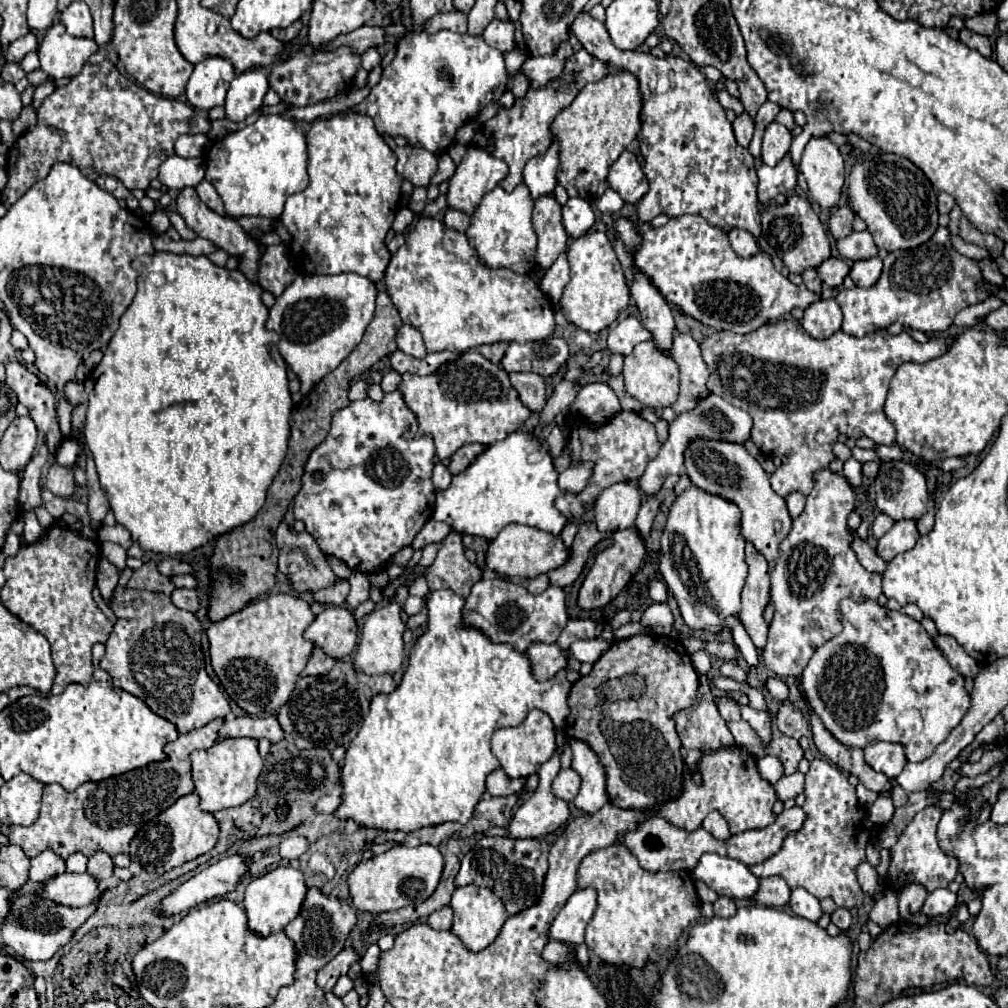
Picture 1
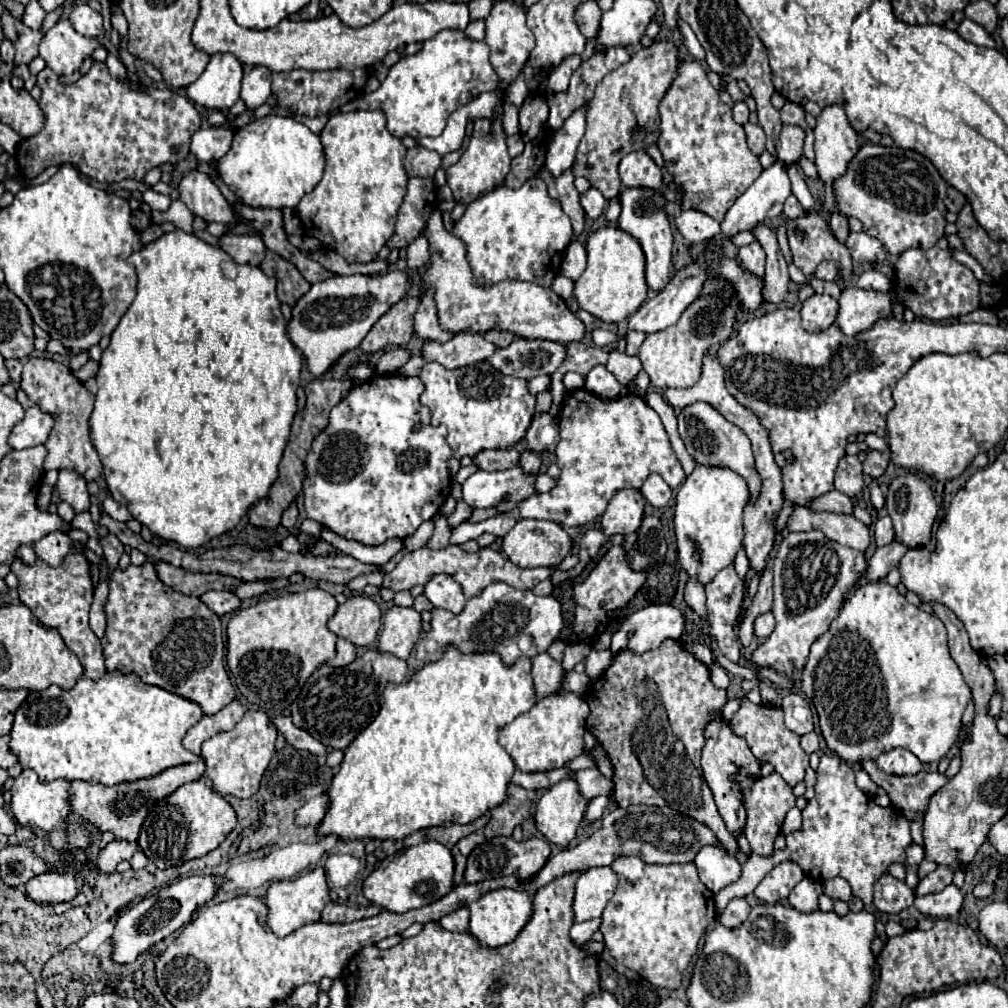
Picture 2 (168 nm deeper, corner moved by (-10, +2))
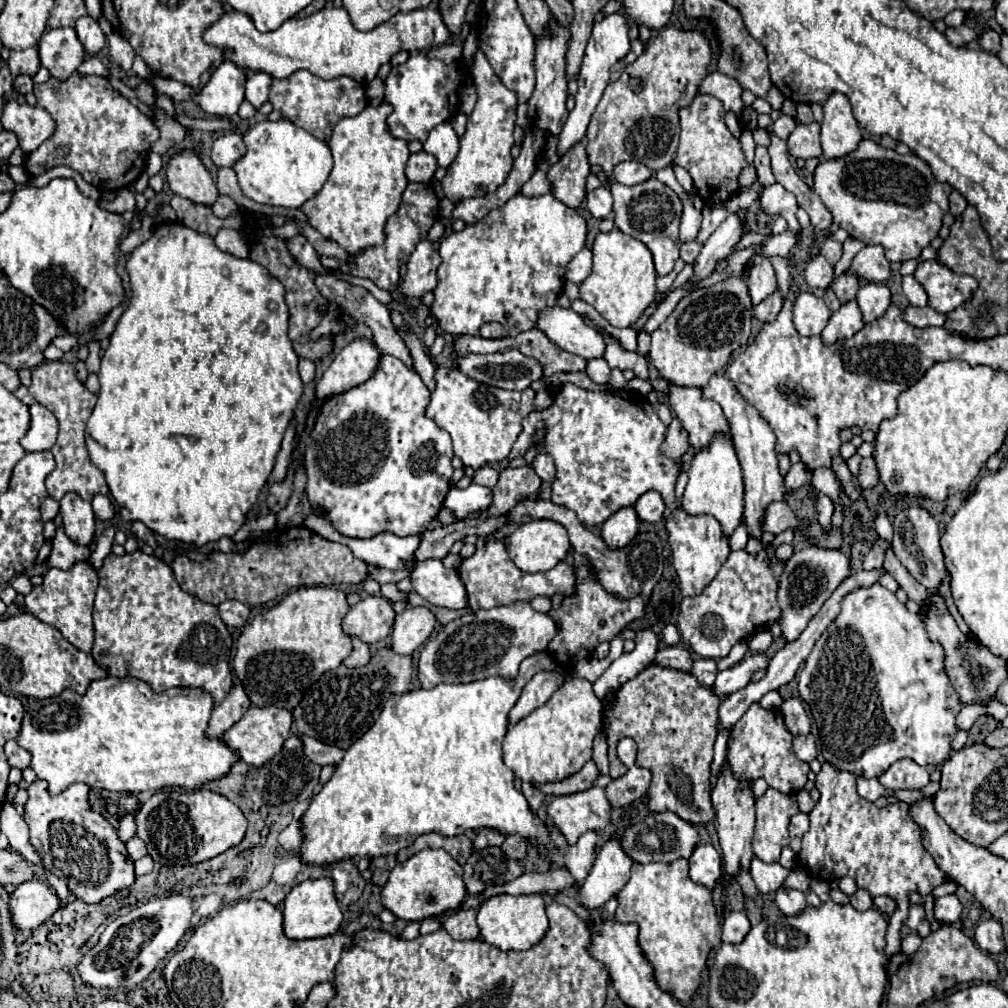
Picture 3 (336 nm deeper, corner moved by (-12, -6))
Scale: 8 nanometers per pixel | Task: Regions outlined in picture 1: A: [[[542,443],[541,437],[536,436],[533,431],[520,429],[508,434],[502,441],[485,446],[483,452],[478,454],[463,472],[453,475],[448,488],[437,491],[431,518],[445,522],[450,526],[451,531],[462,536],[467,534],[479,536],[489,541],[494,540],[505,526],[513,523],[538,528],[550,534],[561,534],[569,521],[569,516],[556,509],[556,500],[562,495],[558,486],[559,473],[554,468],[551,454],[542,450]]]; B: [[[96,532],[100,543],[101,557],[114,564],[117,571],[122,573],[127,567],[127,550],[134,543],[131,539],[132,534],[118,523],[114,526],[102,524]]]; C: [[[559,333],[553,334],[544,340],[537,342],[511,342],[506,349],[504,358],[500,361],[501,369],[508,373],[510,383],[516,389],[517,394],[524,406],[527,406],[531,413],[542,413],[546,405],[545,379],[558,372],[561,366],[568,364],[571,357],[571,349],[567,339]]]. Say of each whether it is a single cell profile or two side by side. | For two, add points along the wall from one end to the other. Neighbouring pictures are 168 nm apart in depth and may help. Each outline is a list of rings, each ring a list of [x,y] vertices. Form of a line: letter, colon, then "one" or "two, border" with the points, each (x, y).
A: one
B: two, border (100, 543), (106, 540), (113, 541), (119, 543), (126, 550)
C: two, border (508, 373), (533, 371), (544, 379)

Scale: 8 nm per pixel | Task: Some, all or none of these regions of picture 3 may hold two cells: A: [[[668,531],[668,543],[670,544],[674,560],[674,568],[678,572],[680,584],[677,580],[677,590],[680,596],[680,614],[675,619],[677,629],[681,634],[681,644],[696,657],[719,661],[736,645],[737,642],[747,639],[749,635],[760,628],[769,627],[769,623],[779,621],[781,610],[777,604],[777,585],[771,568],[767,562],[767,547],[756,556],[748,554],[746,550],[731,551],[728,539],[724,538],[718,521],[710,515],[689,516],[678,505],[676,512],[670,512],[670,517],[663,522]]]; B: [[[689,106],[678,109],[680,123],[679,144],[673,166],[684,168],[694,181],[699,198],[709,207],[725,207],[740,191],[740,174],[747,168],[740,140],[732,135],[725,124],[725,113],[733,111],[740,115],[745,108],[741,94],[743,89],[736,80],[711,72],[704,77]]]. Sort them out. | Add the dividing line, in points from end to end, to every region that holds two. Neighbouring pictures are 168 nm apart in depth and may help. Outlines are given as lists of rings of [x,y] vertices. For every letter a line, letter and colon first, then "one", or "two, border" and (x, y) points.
A: two, border (730, 550), (715, 576), (701, 592), (691, 597), (680, 598)
B: two, border (699, 92), (713, 95), (726, 111)

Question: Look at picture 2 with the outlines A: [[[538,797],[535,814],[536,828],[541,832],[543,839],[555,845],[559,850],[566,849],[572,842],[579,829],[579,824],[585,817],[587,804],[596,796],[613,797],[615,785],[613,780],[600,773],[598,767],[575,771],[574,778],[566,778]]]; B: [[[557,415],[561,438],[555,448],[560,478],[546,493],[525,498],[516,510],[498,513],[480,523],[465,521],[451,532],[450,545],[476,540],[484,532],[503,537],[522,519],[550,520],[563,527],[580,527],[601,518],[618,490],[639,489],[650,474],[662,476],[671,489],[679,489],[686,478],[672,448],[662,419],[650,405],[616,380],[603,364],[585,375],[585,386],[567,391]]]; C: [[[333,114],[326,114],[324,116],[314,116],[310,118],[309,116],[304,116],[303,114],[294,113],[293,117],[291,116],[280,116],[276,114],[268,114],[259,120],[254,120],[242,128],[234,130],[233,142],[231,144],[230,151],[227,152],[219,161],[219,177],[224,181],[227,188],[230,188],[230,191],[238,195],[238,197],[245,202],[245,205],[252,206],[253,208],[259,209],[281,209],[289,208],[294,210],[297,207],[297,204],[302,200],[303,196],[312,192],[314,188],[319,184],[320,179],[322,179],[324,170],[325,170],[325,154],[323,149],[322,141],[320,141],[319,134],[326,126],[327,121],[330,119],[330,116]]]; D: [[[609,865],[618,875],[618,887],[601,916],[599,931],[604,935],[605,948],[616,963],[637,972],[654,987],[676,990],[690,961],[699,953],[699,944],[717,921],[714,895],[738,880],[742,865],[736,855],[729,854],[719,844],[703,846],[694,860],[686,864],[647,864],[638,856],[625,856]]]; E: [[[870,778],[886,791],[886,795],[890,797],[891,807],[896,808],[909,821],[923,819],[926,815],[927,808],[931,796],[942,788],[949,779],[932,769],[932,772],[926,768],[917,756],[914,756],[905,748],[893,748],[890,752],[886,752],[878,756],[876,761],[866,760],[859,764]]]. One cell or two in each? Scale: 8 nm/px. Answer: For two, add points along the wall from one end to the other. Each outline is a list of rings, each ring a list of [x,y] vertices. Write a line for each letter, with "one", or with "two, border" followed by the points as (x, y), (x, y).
A: two, border (575, 778), (578, 784), (578, 791), (587, 801)
B: two, border (583, 387), (601, 397), (609, 398), (629, 392)
C: two, border (293, 118), (307, 125), (318, 135)
D: two, border (693, 861), (699, 879), (714, 894)
E: two, border (875, 761), (883, 771), (895, 775), (911, 775), (925, 767)

